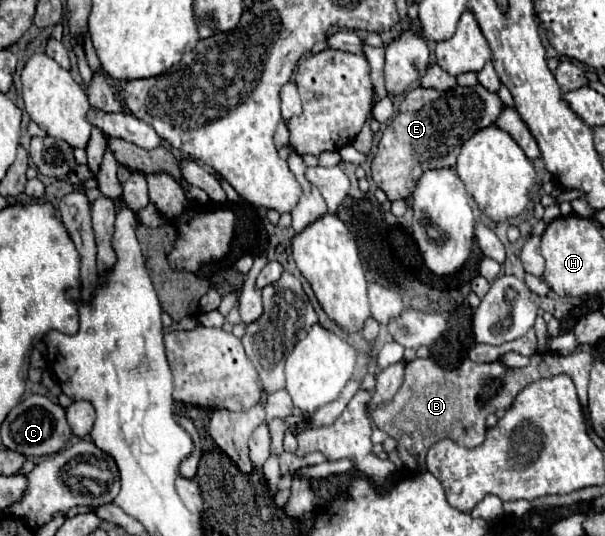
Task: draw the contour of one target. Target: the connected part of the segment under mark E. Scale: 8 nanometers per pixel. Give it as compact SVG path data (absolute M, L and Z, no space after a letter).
M481 84L473 88L457 86L447 92L439 92L433 88L415 88L407 92L405 100L401 102L399 114L385 128L377 144L377 152L371 162L373 182L387 194L391 202L409 202L413 186L417 186L417 178L421 178L425 170L455 166L461 146L477 130L495 124L501 110L503 102L499 100L499 96L491 94Z

